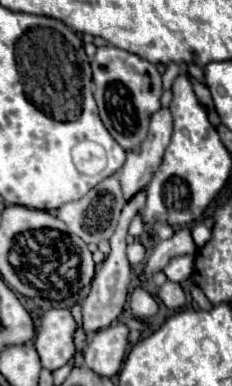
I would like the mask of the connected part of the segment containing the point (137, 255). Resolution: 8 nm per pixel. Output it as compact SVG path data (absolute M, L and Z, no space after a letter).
M140 241L130 243L126 251L128 251L128 261L130 261L130 265L138 265L138 263L144 259L144 255L146 255L146 249L144 249L144 245L142 245Z

